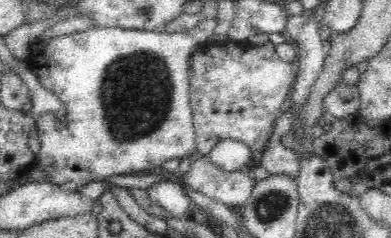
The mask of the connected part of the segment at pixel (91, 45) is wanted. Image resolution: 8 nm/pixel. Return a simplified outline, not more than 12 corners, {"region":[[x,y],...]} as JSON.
{"region":[[93,26],[34,70],[64,104],[36,162],[72,193],[188,157],[239,210],[254,176],[198,155],[184,34]]}

